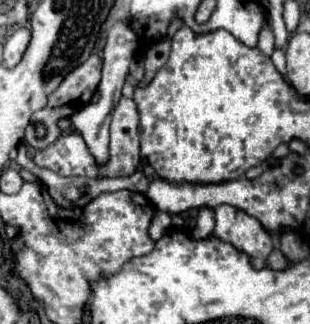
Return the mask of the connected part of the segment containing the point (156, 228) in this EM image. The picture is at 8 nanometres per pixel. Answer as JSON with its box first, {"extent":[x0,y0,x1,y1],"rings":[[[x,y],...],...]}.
{"extent":[149,211,171,241],"rings":[[[157,211],[155,217],[153,217],[153,223],[149,227],[149,237],[153,241],[157,241],[169,227],[171,227],[171,217],[167,213],[163,213],[163,211]]]}

